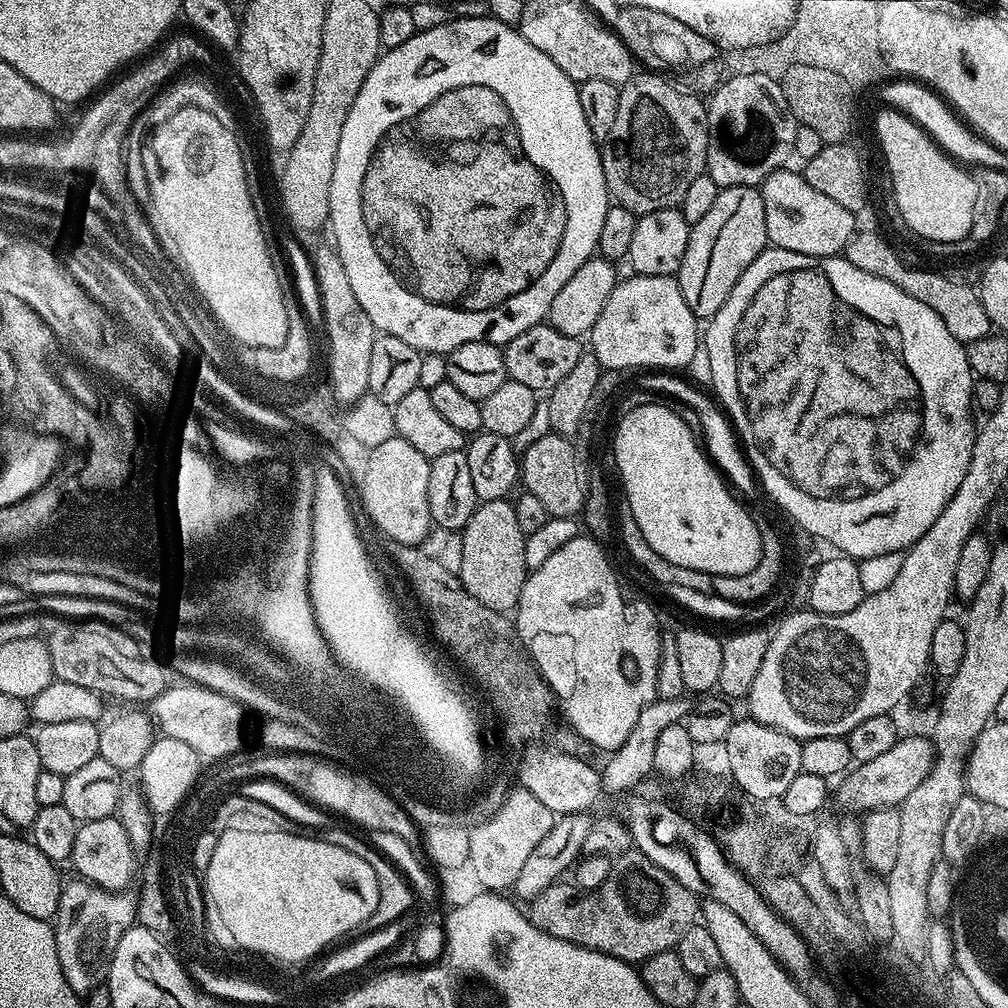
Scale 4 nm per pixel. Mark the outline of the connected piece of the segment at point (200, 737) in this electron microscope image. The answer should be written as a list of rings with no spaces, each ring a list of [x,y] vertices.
[[[196,683],[168,687],[158,699],[151,701],[150,715],[163,735],[186,742],[205,761],[235,757],[235,752],[244,744],[245,709],[238,701]]]

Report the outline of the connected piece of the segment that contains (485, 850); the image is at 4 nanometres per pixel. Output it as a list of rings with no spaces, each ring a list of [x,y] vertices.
[[[519,786],[500,804],[500,809],[489,820],[475,825],[469,834],[467,863],[476,884],[484,890],[508,890],[513,887],[526,858],[530,857],[542,838],[546,837],[554,823],[554,813],[546,810],[530,790]]]

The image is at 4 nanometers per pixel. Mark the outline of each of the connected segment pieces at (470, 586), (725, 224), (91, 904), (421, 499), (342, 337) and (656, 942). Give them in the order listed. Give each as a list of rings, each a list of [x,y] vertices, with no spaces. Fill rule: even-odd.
[[[509,499],[486,500],[477,505],[467,525],[461,529],[462,566],[458,573],[464,588],[486,608],[511,613],[520,601],[529,569],[526,566],[525,538],[519,529],[513,503]]]
[[[742,185],[721,188],[714,206],[698,222],[691,225],[686,254],[678,273],[682,298],[698,318],[710,318],[722,310],[722,302],[730,298],[730,290],[758,254],[768,246],[765,207],[757,187]]]
[[[76,878],[73,881],[73,884],[65,883],[60,889],[60,901],[54,917],[56,945],[58,960],[62,962],[62,974],[66,974],[66,982],[70,982],[77,994],[87,994],[105,987],[114,950],[118,950],[118,942],[122,942],[122,936],[137,923],[137,897],[128,890],[107,892],[87,880]]]
[[[393,436],[389,441],[374,448],[369,465],[363,467],[363,473],[359,477],[360,500],[364,503],[364,512],[376,523],[376,528],[384,536],[389,536],[391,543],[404,543],[423,545],[428,536],[428,528],[433,527],[430,514],[430,460],[429,457],[418,454],[410,442],[406,442],[400,436]]]
[[[331,245],[320,246],[316,252],[313,251],[312,261],[323,308],[324,325],[332,332],[332,372],[336,380],[336,391],[332,394],[344,406],[352,406],[369,393],[370,357],[376,331],[370,322],[370,316],[363,310],[351,289],[345,266],[336,250]]]
[[[629,850],[612,860],[610,874],[600,888],[594,891],[581,890],[572,882],[552,883],[530,901],[526,915],[534,926],[538,926],[538,930],[554,938],[562,938],[562,942],[570,942],[619,960],[627,960],[629,964],[636,966],[654,954],[675,949],[682,934],[686,934],[686,930],[697,923],[698,897],[695,892],[686,890],[682,882],[666,874],[662,866],[650,862],[646,854]]]

